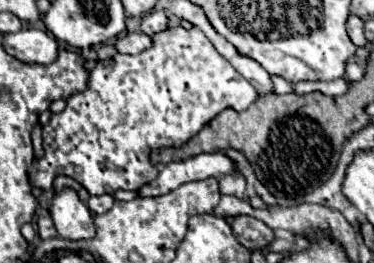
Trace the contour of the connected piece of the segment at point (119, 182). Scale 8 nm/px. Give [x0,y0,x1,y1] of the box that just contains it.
[30,27,256,195]

